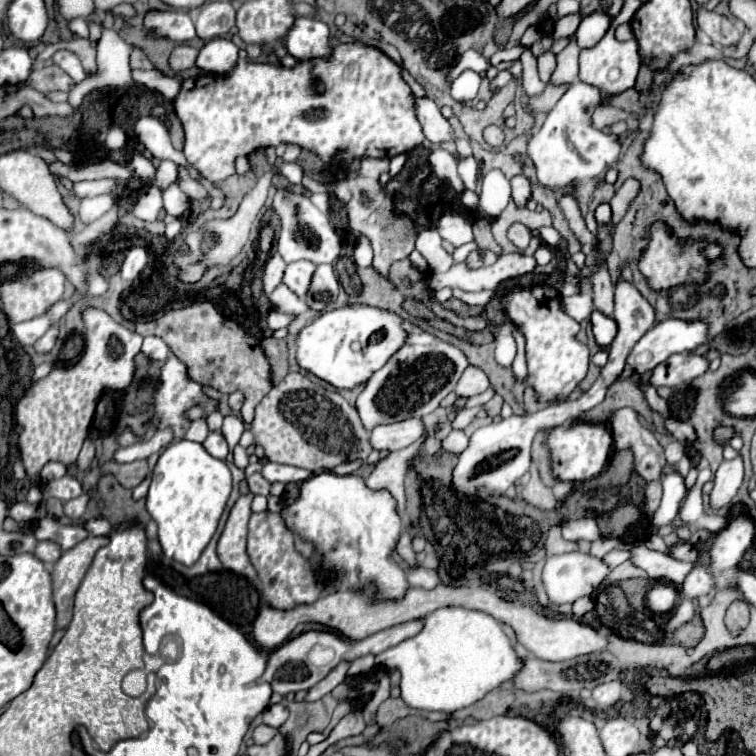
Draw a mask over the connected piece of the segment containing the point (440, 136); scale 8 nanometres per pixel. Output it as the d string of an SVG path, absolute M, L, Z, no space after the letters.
M413 95L413 99L415 99L415 115L423 127L425 137L433 143L451 141L453 131L451 131L447 119L441 115L435 101L431 101L429 97L417 97L417 95Z

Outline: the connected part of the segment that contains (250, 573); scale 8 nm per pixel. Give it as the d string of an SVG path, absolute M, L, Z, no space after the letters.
M243 495L233 505L227 523L221 531L221 537L217 541L217 555L225 569L243 575L251 581L257 579L257 573L247 557L245 541L247 541L247 521L251 517L251 499L253 495Z

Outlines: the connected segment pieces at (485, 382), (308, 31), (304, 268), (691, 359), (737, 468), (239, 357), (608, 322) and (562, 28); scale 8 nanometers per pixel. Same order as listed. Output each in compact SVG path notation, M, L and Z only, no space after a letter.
M469 365L463 371L463 375L461 375L461 379L459 379L457 387L455 387L455 393L459 397L465 397L467 399L467 397L473 397L473 395L483 393L487 387L489 387L489 377L479 367Z
M297 17L297 27L289 31L287 51L299 61L317 61L331 57L331 33L319 19Z
M293 261L287 265L283 283L295 291L299 297L305 297L305 291L309 289L309 279L315 271L315 265L311 261Z
M685 353L685 355L671 355L665 363L657 365L651 375L653 387L671 387L675 391L685 389L695 377L703 375L709 369L709 359L705 355L697 353Z
M737 455L731 461L723 461L715 473L715 487L711 491L711 507L719 509L733 501L743 483L743 459Z
M211 301L191 303L183 309L171 309L157 321L137 323L137 333L161 337L171 351L189 367L189 375L199 383L221 393L241 391L245 395L245 423L251 423L257 403L273 387L269 363L255 337L245 333L233 319L225 319Z
M595 309L595 311L591 313L591 323L593 323L595 341L597 341L599 347L601 347L601 343L603 343L603 347L607 347L609 343L613 343L615 335L617 335L617 323L615 323L613 317L603 315L601 311Z
M575 13L575 15L565 15L561 19L555 21L555 27L553 27L553 39L563 39L563 37L569 37L575 33L575 29L579 27L581 23L581 15Z

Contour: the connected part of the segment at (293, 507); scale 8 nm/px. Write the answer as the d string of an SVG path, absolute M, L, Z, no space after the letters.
M323 471L301 483L297 499L281 511L281 517L287 525L287 529L291 529L303 541L313 543L313 547L317 549L317 553L323 561L323 569L347 579L347 583L353 589L363 589L365 585L373 585L375 597L383 599L383 601L403 599L405 593L409 591L411 585L407 581L407 569L401 563L393 561L393 557L391 557L397 547L397 541L403 533L403 521L397 511L397 501L393 499L393 495L387 489L369 489L365 479L355 473L335 475L331 471Z

